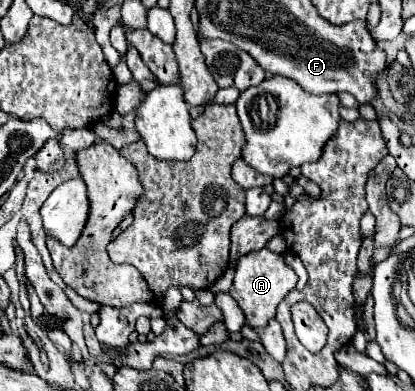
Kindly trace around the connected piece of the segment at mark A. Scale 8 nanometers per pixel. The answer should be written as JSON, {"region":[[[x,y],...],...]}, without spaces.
{"region":[[[259,249],[259,251],[251,251],[251,253],[243,255],[237,261],[235,279],[233,279],[229,293],[239,303],[239,307],[243,309],[247,325],[261,327],[261,325],[267,325],[267,321],[275,317],[277,305],[295,287],[295,283],[297,283],[297,275],[291,267],[285,265],[281,255],[271,253],[269,249]]]}

